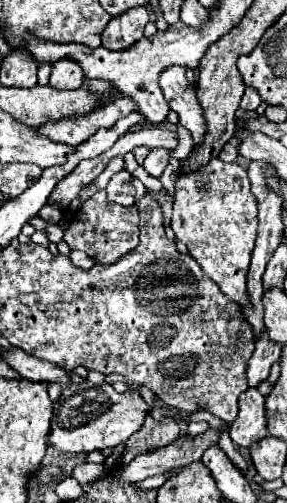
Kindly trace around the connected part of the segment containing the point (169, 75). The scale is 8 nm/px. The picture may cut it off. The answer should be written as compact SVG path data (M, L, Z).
M169 67L161 73L159 83L169 107L179 115L179 125L183 125L191 133L193 143L197 147L197 143L201 143L201 139L205 137L205 117L195 87L189 85L185 77L185 69Z

